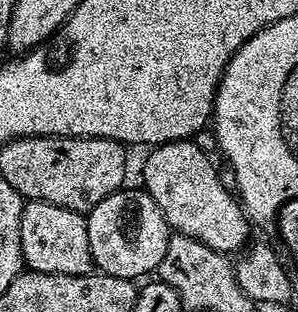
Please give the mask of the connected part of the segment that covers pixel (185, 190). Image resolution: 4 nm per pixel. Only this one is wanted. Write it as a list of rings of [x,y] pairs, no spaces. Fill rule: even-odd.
[[[193,139],[173,140],[167,144],[160,144],[149,149],[146,161],[142,164],[141,187],[160,206],[164,218],[169,222],[171,229],[177,235],[196,238],[196,242],[204,242],[212,250],[223,254],[238,254],[247,247],[251,239],[252,225],[245,212],[242,211],[242,205],[233,191],[228,192],[222,180],[218,177],[218,172],[214,169],[214,164],[210,161],[210,156],[201,148],[194,144]]]

